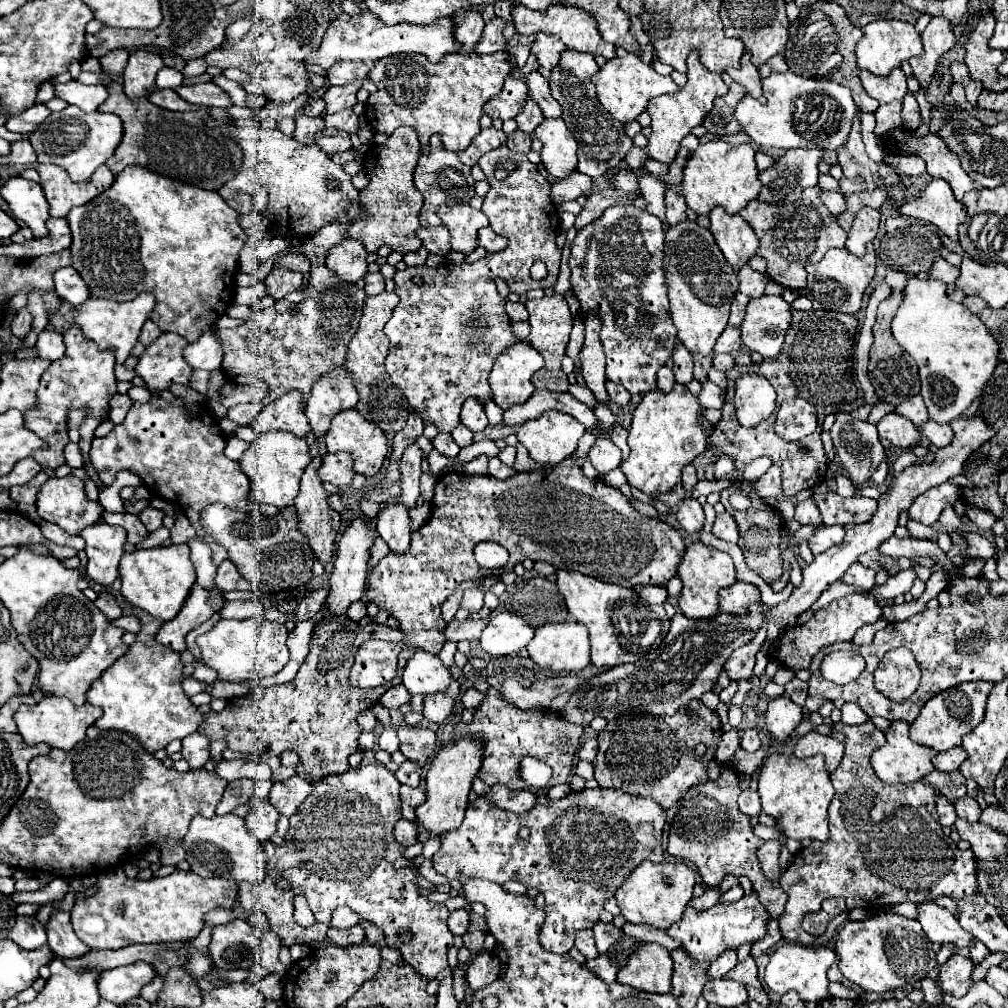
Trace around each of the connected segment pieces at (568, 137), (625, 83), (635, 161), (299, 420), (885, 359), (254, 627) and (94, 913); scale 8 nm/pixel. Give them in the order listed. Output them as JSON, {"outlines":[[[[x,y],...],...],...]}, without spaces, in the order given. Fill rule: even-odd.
{"outlines":[[[[544,118],[544,122],[534,130],[534,136],[544,144],[540,156],[548,174],[556,180],[568,178],[578,164],[576,150],[578,142],[566,128],[562,118]]],[[[616,48],[614,60],[608,60],[596,74],[594,74],[594,86],[598,92],[600,104],[620,122],[632,122],[642,112],[646,112],[646,106],[650,98],[672,94],[678,90],[676,82],[670,76],[658,74],[650,64],[644,64],[636,54],[630,54],[622,48]]],[[[633,147],[625,156],[624,160],[626,161],[629,167],[635,169],[642,167],[645,161],[649,158],[650,156],[648,155],[646,148],[645,148],[645,158],[644,158],[644,150]]],[[[288,392],[278,400],[270,402],[254,418],[252,430],[256,434],[268,430],[284,430],[284,432],[292,432],[298,438],[304,438],[310,432],[310,424],[300,400],[302,400],[300,392]]],[[[892,290],[890,298],[886,298],[884,302],[880,302],[878,316],[876,316],[876,324],[872,328],[874,344],[872,344],[872,350],[870,350],[870,366],[868,366],[868,378],[870,378],[872,386],[876,388],[876,394],[884,402],[894,404],[894,406],[898,406],[900,402],[904,402],[906,398],[910,398],[914,394],[920,394],[918,366],[916,366],[914,358],[896,344],[896,340],[894,340],[894,336],[890,332],[890,322],[894,318],[898,306],[902,304],[902,298],[904,298],[904,292],[902,290]]],[[[258,616],[246,620],[220,620],[210,632],[202,634],[196,642],[202,652],[202,662],[214,668],[220,680],[242,682],[260,680],[280,672],[290,660],[286,640],[288,630],[284,624],[272,622],[266,616]]],[[[118,866],[116,870],[104,872],[98,876],[98,892],[94,896],[78,896],[76,906],[72,910],[72,926],[76,936],[94,950],[108,948],[124,948],[128,944],[158,944],[158,942],[186,942],[194,940],[204,928],[204,914],[216,908],[230,910],[234,906],[238,892],[238,884],[234,880],[224,878],[202,878],[192,870],[174,870],[168,876],[152,878],[152,880],[130,880],[124,870]]]]}

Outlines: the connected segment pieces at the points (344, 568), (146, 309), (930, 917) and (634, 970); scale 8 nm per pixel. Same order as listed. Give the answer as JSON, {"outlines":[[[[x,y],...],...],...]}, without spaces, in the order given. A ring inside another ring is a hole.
{"outlines":[[[[356,518],[342,534],[342,540],[338,544],[338,554],[334,560],[334,572],[330,578],[330,594],[324,602],[328,614],[326,618],[340,618],[346,614],[348,606],[356,600],[360,600],[366,592],[366,576],[368,576],[368,558],[370,558],[370,546],[376,538],[376,530],[368,520]]],[[[140,294],[138,298],[130,300],[130,302],[114,302],[114,300],[100,300],[100,298],[88,298],[86,302],[82,302],[80,306],[74,308],[74,322],[78,328],[82,328],[82,332],[86,334],[86,338],[94,340],[102,350],[106,348],[114,348],[116,350],[116,364],[122,364],[128,356],[132,346],[138,342],[138,334],[142,324],[148,320],[148,314],[152,312],[156,300],[152,294]]],[[[932,902],[918,904],[916,920],[920,920],[922,930],[926,932],[930,942],[938,942],[938,944],[952,942],[958,948],[968,948],[968,944],[970,944],[972,934],[966,932],[958,924],[958,920],[942,906],[936,906]]],[[[638,944],[628,964],[618,972],[618,982],[636,990],[666,994],[672,986],[670,952],[658,944]]]]}

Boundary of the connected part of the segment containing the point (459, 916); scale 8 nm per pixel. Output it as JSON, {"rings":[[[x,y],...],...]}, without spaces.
{"rings":[[[454,910],[448,918],[448,930],[454,936],[464,936],[464,932],[468,930],[468,924],[470,924],[470,916],[466,910]]]}

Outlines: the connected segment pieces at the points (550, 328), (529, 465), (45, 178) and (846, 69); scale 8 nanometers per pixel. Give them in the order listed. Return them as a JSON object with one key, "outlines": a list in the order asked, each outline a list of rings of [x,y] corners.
{"outlines":[[[[554,294],[554,296],[544,296],[542,300],[528,300],[526,308],[530,312],[530,336],[528,336],[528,344],[534,346],[542,358],[544,358],[544,368],[540,368],[538,372],[532,374],[532,384],[540,390],[556,390],[556,392],[566,392],[568,390],[568,378],[560,368],[560,362],[566,354],[566,344],[568,344],[568,336],[572,330],[572,314],[568,310],[568,304],[564,300],[562,294]]],[[[518,444],[518,452],[516,452],[514,468],[516,468],[518,472],[528,472],[528,470],[550,470],[548,466],[540,466],[540,464],[536,464],[536,462],[528,456],[528,452],[524,450],[524,446],[520,446],[520,444]]],[[[38,164],[36,172],[50,204],[50,216],[54,218],[62,218],[70,212],[70,208],[90,202],[92,198],[108,190],[114,182],[114,174],[106,166],[100,166],[90,180],[80,184],[72,182],[66,170],[54,164]]],[[[816,2],[808,8],[802,8],[798,20],[790,26],[790,40],[784,50],[784,58],[790,66],[790,70],[804,78],[816,78],[816,80],[830,80],[844,84],[852,90],[854,102],[862,112],[876,112],[878,102],[866,94],[866,90],[860,84],[858,78],[858,64],[856,64],[856,42],[862,38],[862,30],[850,24],[846,18],[842,6],[834,2]]]]}

